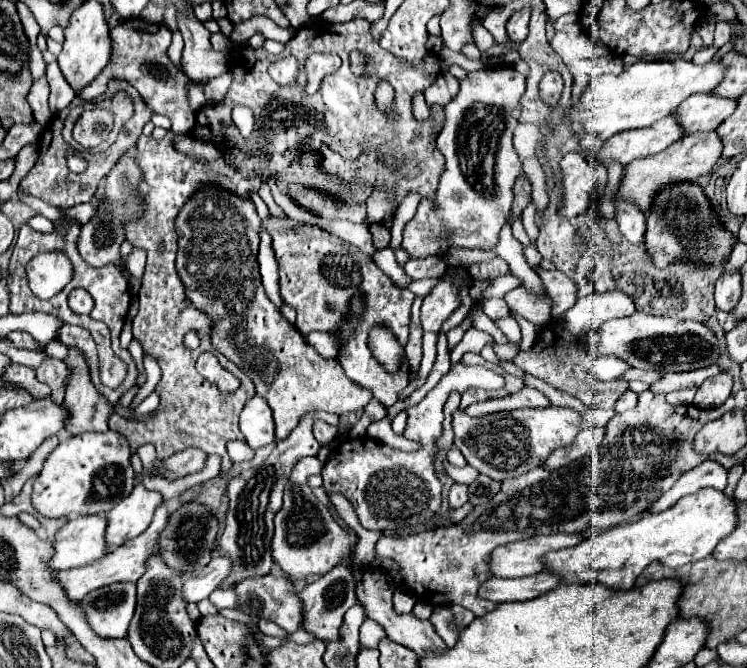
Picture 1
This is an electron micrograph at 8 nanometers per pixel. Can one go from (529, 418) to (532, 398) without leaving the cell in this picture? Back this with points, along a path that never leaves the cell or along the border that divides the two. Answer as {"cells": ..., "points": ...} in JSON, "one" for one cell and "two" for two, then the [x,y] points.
{"cells":"two","points":[[463,408],[466,415],[478,418],[484,415],[516,411],[518,409],[545,409],[550,407]]}

